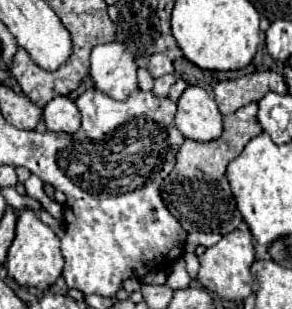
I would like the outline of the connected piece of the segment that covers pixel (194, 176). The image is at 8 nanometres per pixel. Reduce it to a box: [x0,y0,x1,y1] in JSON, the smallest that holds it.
[160,102,262,234]

